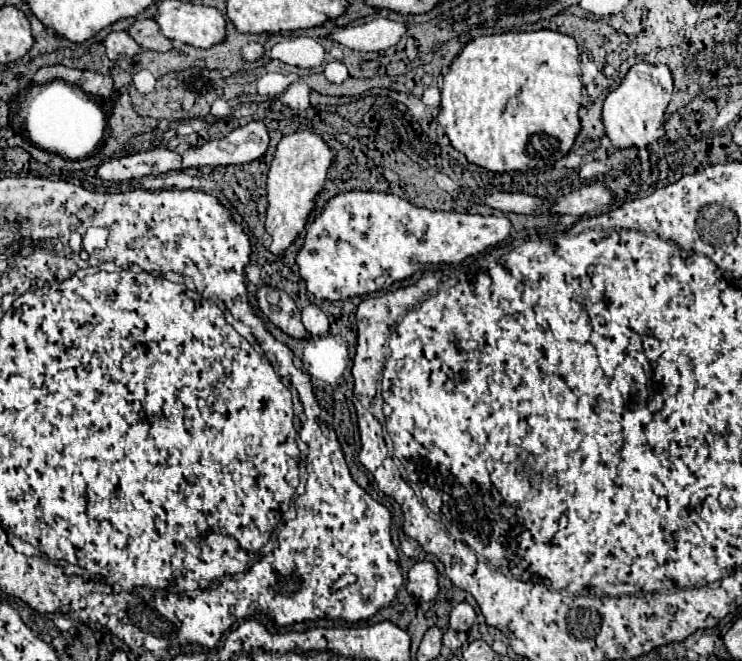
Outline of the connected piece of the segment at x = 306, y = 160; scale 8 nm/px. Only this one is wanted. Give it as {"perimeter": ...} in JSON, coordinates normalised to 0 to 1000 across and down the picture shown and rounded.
{"perimeter":[[[399,200],[377,212],[358,272],[361,281],[358,348],[367,357],[364,378],[369,384],[380,384],[396,366],[396,360],[410,348],[412,330],[423,315],[423,300],[437,281],[447,239],[450,230],[437,218],[437,212],[429,203]]]}

